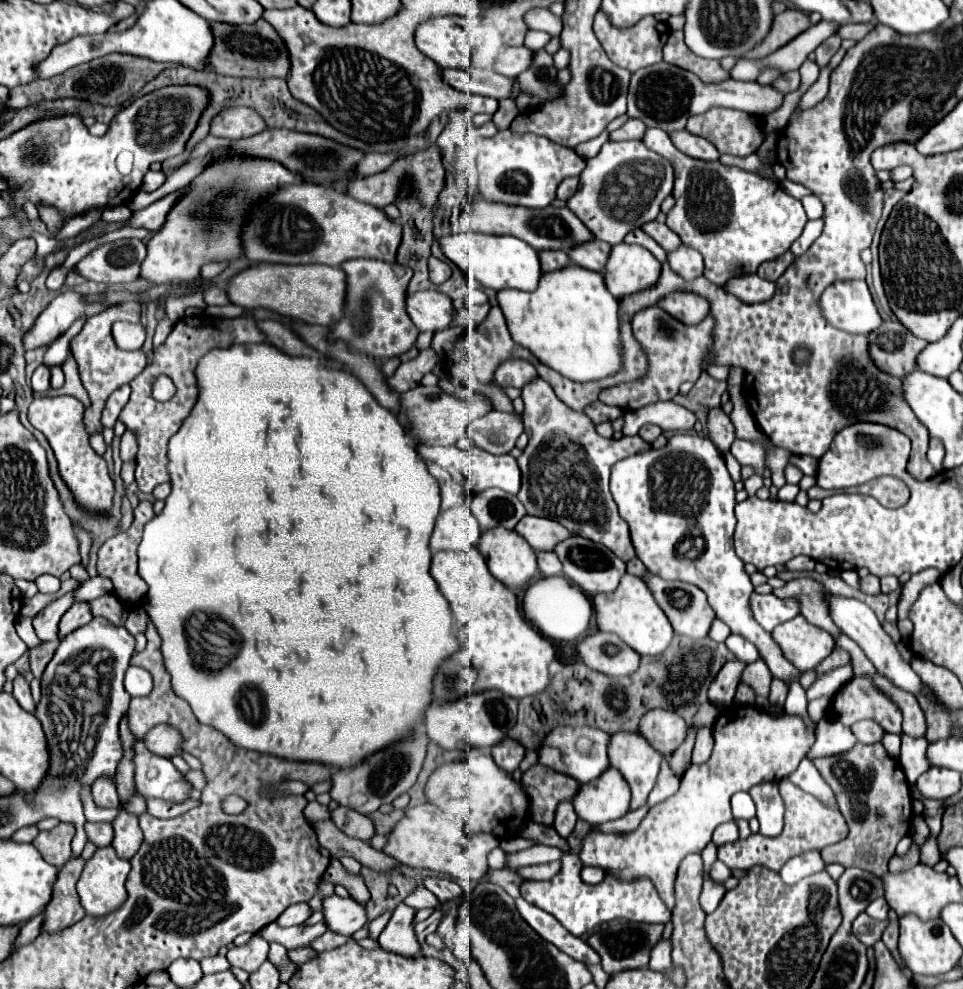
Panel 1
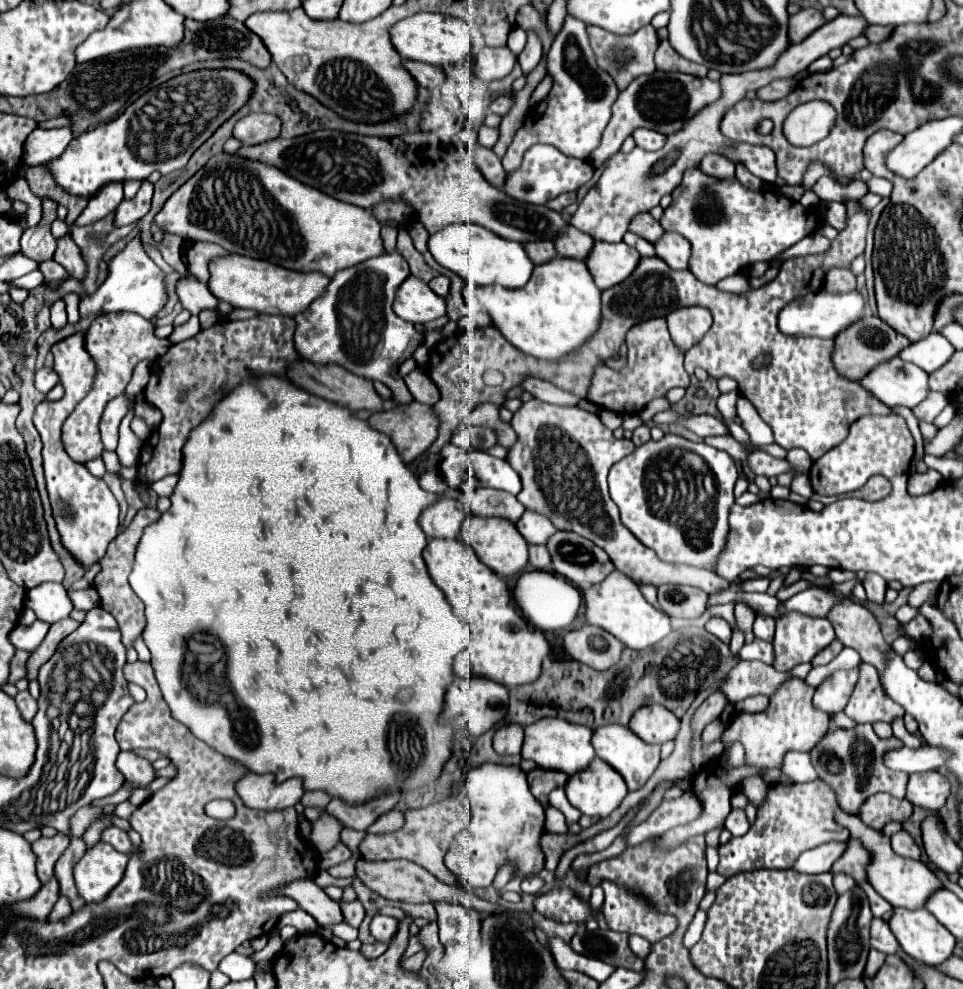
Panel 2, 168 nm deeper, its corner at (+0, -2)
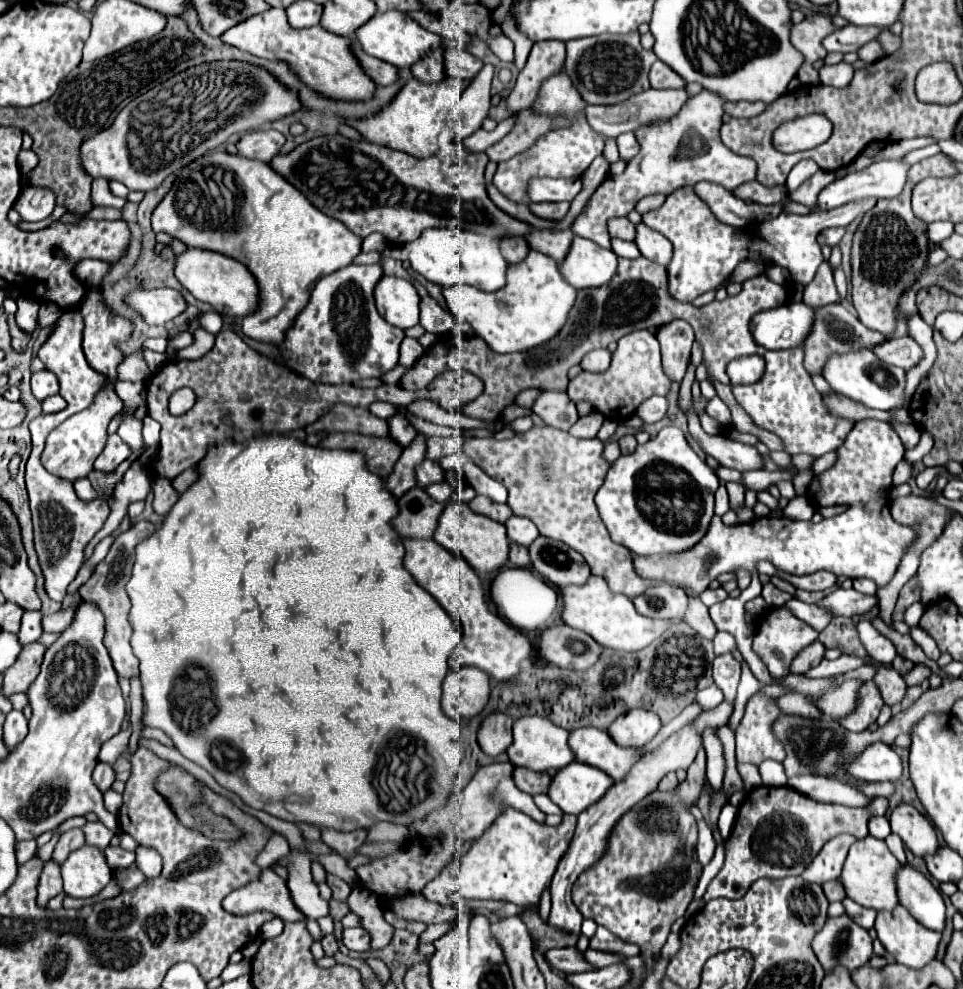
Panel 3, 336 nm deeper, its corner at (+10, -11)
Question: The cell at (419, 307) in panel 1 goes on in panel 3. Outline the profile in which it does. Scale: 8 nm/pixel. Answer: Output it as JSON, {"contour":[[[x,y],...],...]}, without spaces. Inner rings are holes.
{"contour":[[[382,276],[378,290],[374,290],[374,298],[380,316],[388,324],[404,330],[420,322],[420,296],[408,280]]]}

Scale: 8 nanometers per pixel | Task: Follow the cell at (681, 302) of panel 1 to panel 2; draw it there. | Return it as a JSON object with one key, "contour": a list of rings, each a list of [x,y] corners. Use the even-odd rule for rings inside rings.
{"contour":[[[682,307],[672,311],[666,321],[672,341],[676,347],[680,347],[680,351],[686,353],[706,335],[712,325],[712,315],[704,307]]]}

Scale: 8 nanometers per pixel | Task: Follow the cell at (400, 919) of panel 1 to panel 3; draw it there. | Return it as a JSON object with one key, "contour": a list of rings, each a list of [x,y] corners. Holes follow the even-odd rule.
{"contour":[[[360,926],[358,928],[346,928],[342,942],[350,950],[358,950],[358,952],[368,952],[370,950],[370,934]]]}

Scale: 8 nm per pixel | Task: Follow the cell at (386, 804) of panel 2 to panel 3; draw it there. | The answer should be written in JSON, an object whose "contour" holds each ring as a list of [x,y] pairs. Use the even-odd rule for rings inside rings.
{"contour":[[[322,828],[322,842],[334,848],[342,856],[350,856],[360,844],[364,844],[366,830],[358,828],[352,832],[338,832],[334,828]]]}

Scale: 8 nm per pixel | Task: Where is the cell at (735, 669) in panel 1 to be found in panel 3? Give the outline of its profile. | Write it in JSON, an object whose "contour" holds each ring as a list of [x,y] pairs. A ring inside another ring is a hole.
{"contour":[[[690,720],[682,730],[674,732],[666,742],[662,742],[658,746],[658,750],[654,750],[650,756],[644,756],[638,764],[634,764],[634,768],[630,770],[630,776],[626,776],[626,780],[622,784],[614,784],[610,788],[610,792],[606,792],[606,796],[598,804],[594,804],[594,808],[588,808],[586,812],[582,812],[582,816],[578,816],[578,826],[576,826],[574,838],[570,842],[570,848],[566,850],[564,858],[560,860],[560,864],[556,868],[556,874],[552,878],[552,884],[550,884],[550,892],[552,892],[550,922],[552,922],[552,926],[580,934],[582,914],[578,912],[578,908],[572,902],[572,886],[574,886],[576,878],[584,870],[588,870],[590,866],[594,866],[606,854],[606,850],[608,850],[608,838],[610,838],[616,822],[628,810],[632,810],[640,800],[644,800],[648,794],[652,794],[656,790],[658,782],[668,772],[688,770],[688,766],[694,762],[696,752],[698,752],[700,746],[702,746],[702,736],[694,728],[694,720]]]}

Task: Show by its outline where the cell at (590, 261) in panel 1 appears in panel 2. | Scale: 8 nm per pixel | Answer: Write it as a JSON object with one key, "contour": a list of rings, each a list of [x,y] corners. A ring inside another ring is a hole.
{"contour":[[[568,225],[554,241],[558,255],[562,257],[572,257],[572,259],[580,259],[584,261],[588,257],[588,253],[592,251],[594,239],[590,235],[584,235],[582,231],[576,231],[576,227]]]}

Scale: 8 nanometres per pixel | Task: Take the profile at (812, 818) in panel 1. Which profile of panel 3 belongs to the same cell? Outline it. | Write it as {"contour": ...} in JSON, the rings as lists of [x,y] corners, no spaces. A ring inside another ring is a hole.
{"contour":[[[758,786],[744,796],[738,808],[738,818],[730,838],[724,844],[724,864],[706,888],[704,900],[738,898],[748,892],[750,884],[758,878],[784,878],[800,876],[806,864],[818,850],[838,834],[852,834],[856,838],[868,836],[868,820],[886,816],[888,800],[874,798],[868,806],[850,808],[842,804],[816,802],[792,788],[766,788]]]}

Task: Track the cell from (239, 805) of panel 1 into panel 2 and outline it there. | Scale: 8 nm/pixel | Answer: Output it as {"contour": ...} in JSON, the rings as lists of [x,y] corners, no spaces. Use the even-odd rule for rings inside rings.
{"contour":[[[216,799],[216,801],[210,801],[210,803],[206,805],[206,813],[208,813],[210,817],[216,817],[216,819],[230,819],[230,817],[234,817],[236,809],[234,809],[234,805],[232,805],[230,801],[226,801],[226,799]]]}

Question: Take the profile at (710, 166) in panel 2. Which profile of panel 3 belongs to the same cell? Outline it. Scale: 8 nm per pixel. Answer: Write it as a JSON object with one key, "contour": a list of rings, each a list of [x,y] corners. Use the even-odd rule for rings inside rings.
{"contour":[[[706,180],[694,184],[694,192],[710,206],[710,210],[720,222],[730,224],[734,228],[744,228],[746,224],[754,220],[766,220],[782,212],[780,204],[774,204],[774,206],[760,206],[754,202],[746,204],[744,200],[736,198],[730,190],[726,190],[724,186],[706,182]]]}

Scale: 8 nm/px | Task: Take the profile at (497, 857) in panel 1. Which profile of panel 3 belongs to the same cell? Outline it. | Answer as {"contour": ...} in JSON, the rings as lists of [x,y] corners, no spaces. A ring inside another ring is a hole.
{"contour":[[[668,726],[646,746],[642,748],[622,748],[618,746],[608,732],[596,728],[580,728],[570,732],[570,746],[574,748],[576,760],[588,766],[594,766],[606,772],[614,782],[622,782],[630,768],[648,752],[656,750],[662,740],[668,738]]]}

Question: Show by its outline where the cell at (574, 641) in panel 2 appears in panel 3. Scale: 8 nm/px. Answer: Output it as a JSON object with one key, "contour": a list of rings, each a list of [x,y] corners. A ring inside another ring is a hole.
{"contour":[[[566,624],[548,628],[542,632],[542,640],[540,640],[540,654],[554,666],[558,668],[570,668],[570,670],[588,670],[592,668],[600,654],[602,654],[602,646],[590,638],[588,634],[574,630]],[[572,640],[580,640],[586,650],[582,654],[576,654],[570,650],[570,642]]]}

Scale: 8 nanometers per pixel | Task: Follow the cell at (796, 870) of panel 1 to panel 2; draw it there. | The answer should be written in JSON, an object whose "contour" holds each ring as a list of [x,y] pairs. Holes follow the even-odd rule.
{"contour":[[[824,843],[816,849],[804,851],[794,863],[794,869],[800,873],[826,873],[830,871],[832,863],[844,853],[844,847],[846,843]]]}

